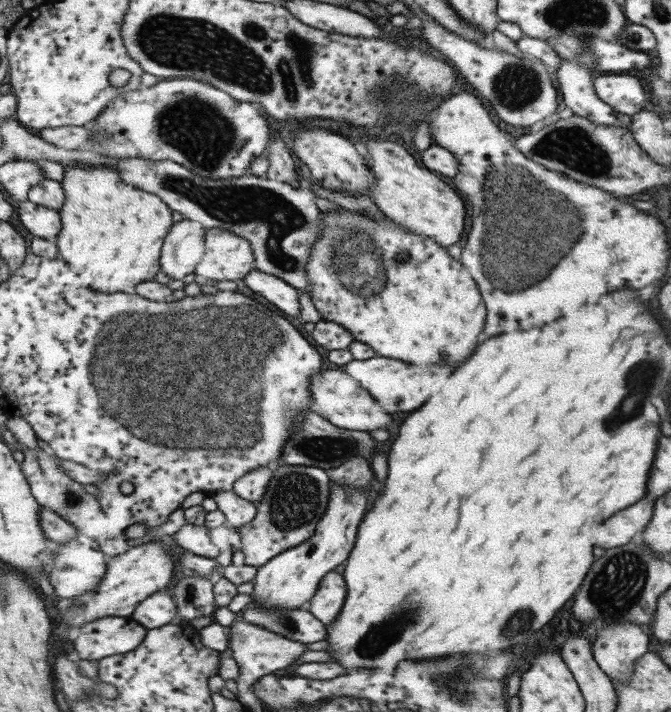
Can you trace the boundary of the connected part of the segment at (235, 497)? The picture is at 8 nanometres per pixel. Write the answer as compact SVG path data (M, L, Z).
M235 489L220 491L212 497L236 529L249 525L259 514L259 505L240 496Z

